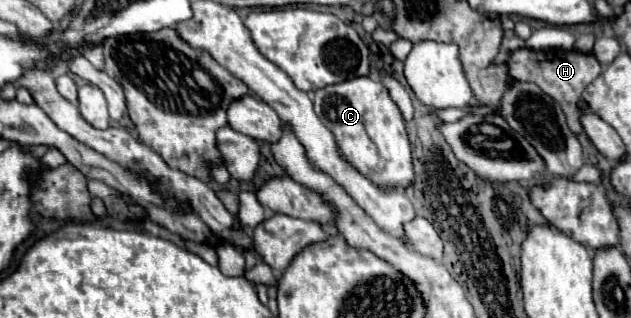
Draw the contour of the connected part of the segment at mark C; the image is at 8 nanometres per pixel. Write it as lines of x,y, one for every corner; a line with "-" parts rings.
356,77
316,89
314,111
318,119
332,131
340,155
372,183
388,189
406,189
414,185
414,167
404,119
380,81
372,77

